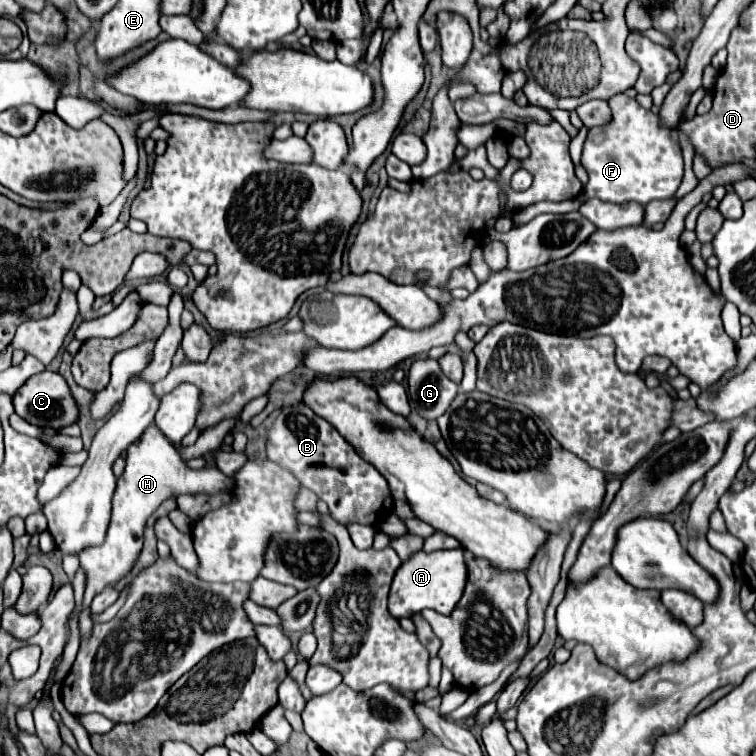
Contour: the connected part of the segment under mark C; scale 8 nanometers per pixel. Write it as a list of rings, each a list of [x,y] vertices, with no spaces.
[[[43,371],[39,375],[33,375],[15,395],[13,395],[13,405],[15,413],[23,417],[27,423],[37,425],[37,427],[51,427],[55,431],[61,431],[63,427],[69,427],[77,423],[79,419],[79,409],[77,403],[69,391],[67,381],[53,371]]]

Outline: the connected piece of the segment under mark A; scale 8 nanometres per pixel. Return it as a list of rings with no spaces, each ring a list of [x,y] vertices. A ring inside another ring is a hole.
[[[461,549],[451,551],[417,551],[407,561],[401,563],[393,585],[389,593],[389,611],[393,617],[411,617],[413,613],[419,613],[423,609],[433,609],[437,613],[451,613],[455,603],[459,601],[459,595],[463,593],[463,583],[467,581],[467,567]]]

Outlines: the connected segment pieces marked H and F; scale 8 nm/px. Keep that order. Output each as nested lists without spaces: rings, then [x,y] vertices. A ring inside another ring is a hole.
[[[149,425],[143,435],[127,447],[125,453],[125,471],[117,479],[117,487],[113,493],[113,509],[111,509],[111,521],[109,529],[105,535],[105,541],[95,547],[87,547],[79,553],[79,561],[83,569],[87,571],[87,589],[85,589],[85,601],[77,609],[75,607],[68,617],[66,631],[67,641],[69,640],[70,629],[68,621],[77,613],[91,605],[93,597],[105,587],[117,583],[121,577],[125,577],[141,547],[143,547],[143,529],[149,519],[149,515],[173,493],[203,493],[203,495],[215,495],[219,491],[229,491],[231,489],[231,479],[221,473],[219,469],[189,469],[181,459],[177,449],[167,441],[167,437],[159,431],[157,425]]]
[[[625,93],[611,97],[609,107],[611,107],[611,115],[613,115],[611,123],[601,125],[601,127],[591,127],[587,133],[581,165],[589,173],[589,183],[585,185],[578,199],[583,203],[587,199],[597,197],[597,199],[609,201],[609,203],[635,201],[641,205],[649,203],[653,199],[671,199],[683,179],[681,147],[677,141],[671,139],[671,129],[661,125],[659,115],[653,115],[653,111],[643,109],[635,99],[627,97]]]

